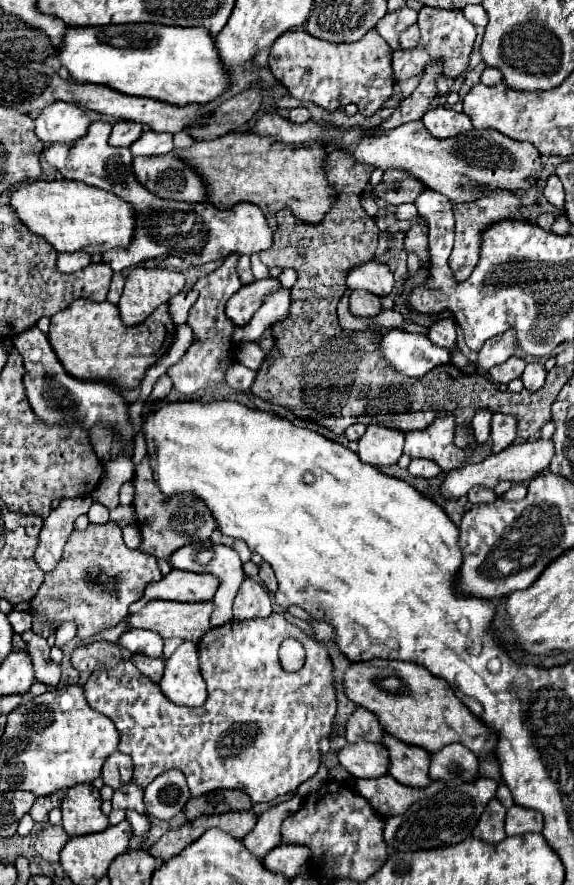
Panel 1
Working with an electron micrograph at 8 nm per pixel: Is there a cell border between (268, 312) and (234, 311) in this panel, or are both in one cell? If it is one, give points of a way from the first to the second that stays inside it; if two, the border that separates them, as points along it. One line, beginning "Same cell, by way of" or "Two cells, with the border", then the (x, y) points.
Two cells, with the border (235, 327), (246, 326), (256, 313), (256, 310), (262, 305), (264, 298), (270, 292), (278, 289), (279, 284)

